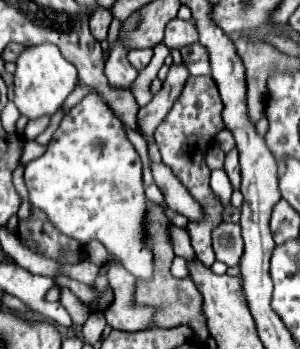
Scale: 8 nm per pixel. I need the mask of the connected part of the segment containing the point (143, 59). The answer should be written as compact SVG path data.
M151 48L131 50L131 52L129 52L129 62L133 64L133 68L135 68L135 70L143 70L143 68L149 64L151 56L153 56L153 50L151 50Z

